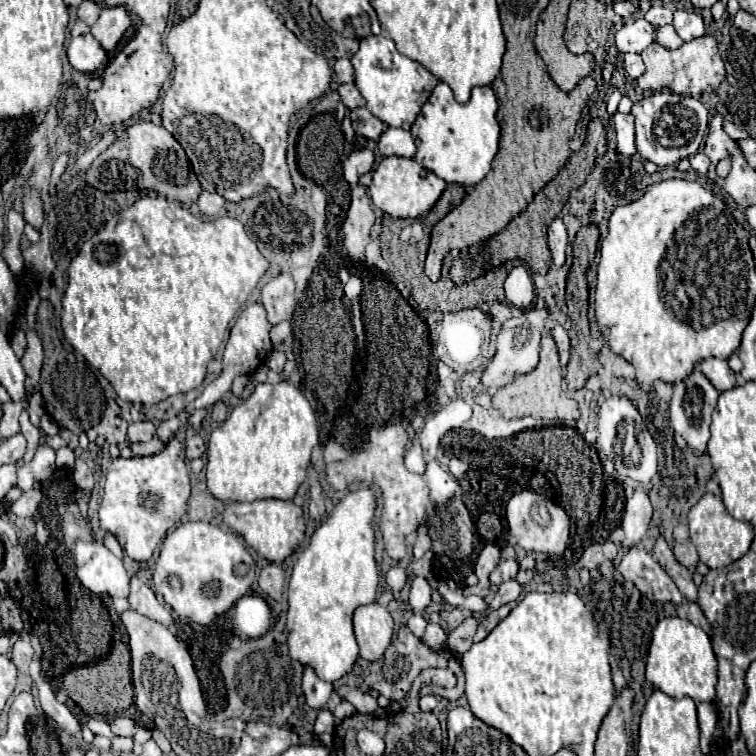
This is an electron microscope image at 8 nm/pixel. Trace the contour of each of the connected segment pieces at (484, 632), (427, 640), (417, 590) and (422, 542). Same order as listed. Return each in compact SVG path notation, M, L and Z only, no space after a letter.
M506 604L506 606L502 606L502 608L498 608L498 610L494 610L494 612L490 612L480 624L478 624L478 630L476 630L476 634L474 634L474 642L480 642L480 640L484 640L506 616L508 616L508 612L512 610L512 604Z
M428 622L428 626L426 626L424 634L420 636L420 640L422 640L432 652L442 652L442 650L448 648L448 642L446 642L448 636L446 636L446 632L442 630L442 626L436 624L436 622Z
M414 578L412 580L412 590L410 590L410 608L414 614L424 614L424 610L430 606L430 588L424 578Z
M420 526L416 534L416 544L414 544L414 558L420 558L426 550L428 550L428 534L426 534L426 528Z

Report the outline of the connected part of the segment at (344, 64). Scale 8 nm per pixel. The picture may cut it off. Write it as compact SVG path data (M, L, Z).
M340 58L334 64L334 74L338 78L338 82L354 82L354 68L352 62L348 58Z

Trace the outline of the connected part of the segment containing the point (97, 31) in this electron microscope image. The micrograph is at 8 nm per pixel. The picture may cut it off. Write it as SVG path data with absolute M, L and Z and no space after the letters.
M124 6L104 8L98 22L92 26L92 34L104 46L104 50L112 52L130 26L132 26L132 18Z

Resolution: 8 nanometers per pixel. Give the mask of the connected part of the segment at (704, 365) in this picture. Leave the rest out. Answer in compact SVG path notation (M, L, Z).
M706 358L698 364L698 368L704 372L704 376L708 376L708 380L714 384L718 392L724 392L736 386L736 374L730 370L726 360Z

